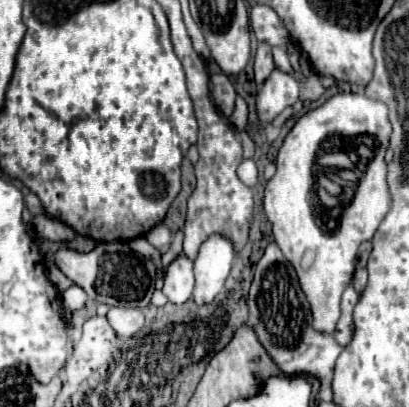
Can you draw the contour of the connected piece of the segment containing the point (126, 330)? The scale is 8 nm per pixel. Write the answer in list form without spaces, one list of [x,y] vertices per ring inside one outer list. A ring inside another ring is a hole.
[[[113,307],[109,309],[107,319],[119,337],[133,337],[145,325],[145,315],[141,309]]]

